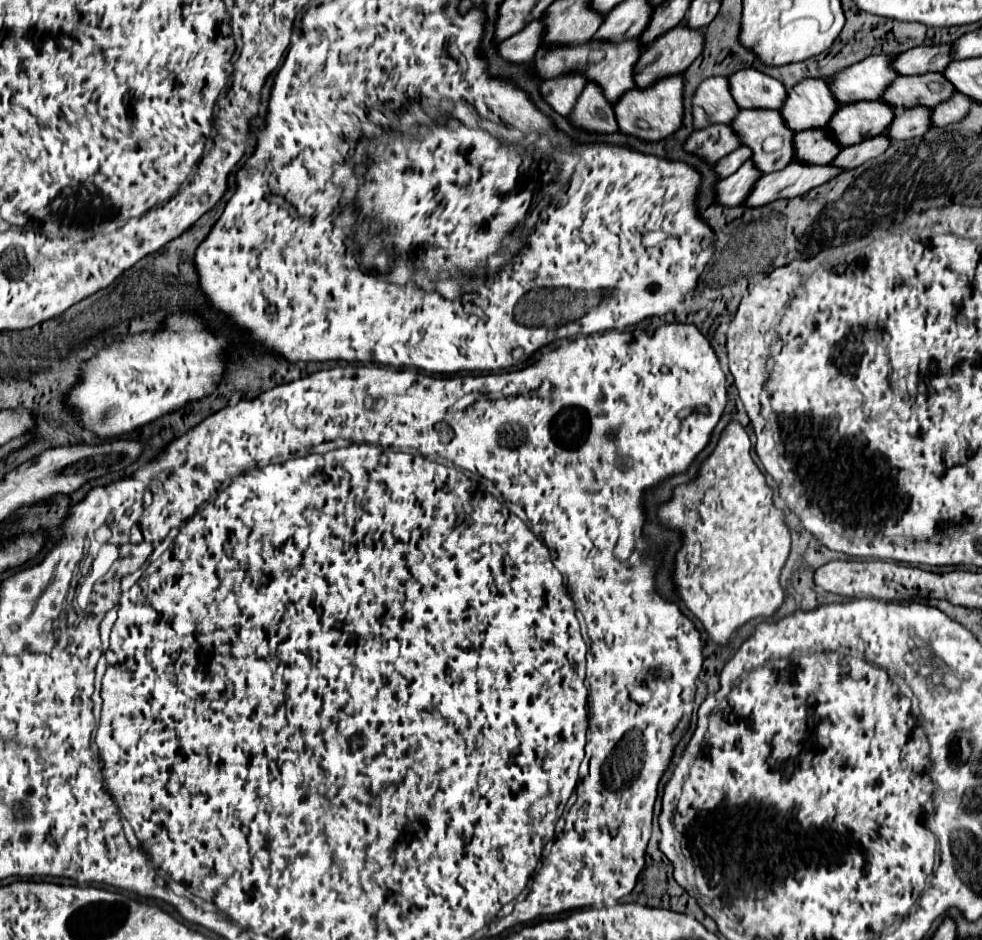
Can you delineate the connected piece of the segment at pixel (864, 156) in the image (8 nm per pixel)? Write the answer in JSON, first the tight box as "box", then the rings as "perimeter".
{"box":[830,133,890,169],"perimeter":[[[882,133],[880,137],[872,137],[868,141],[862,141],[862,143],[856,143],[852,147],[842,149],[840,155],[836,155],[836,159],[830,165],[838,167],[838,169],[856,169],[862,163],[884,153],[884,149],[888,149],[888,145],[890,145],[890,139],[884,137],[884,133]]]}

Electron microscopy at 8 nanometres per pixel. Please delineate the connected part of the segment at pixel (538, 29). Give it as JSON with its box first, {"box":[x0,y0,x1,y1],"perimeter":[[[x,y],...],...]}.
{"box":[498,19,544,65],"perimeter":[[[540,19],[532,21],[526,29],[522,29],[512,39],[506,39],[498,45],[498,55],[512,65],[520,65],[534,59],[534,53],[540,45],[540,39],[544,35],[544,25]]]}

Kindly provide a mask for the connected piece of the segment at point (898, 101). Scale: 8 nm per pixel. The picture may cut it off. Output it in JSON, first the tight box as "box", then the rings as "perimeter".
{"box":[880,73,952,107],"perimeter":[[[928,73],[920,77],[896,77],[880,97],[890,107],[936,107],[940,101],[952,97],[952,85],[944,81],[942,73]]]}

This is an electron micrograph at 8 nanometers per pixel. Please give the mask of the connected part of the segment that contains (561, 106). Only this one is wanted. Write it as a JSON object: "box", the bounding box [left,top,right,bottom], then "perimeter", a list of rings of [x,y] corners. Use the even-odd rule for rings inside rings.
{"box":[540,75,586,117],"perimeter":[[[562,75],[558,79],[542,81],[540,95],[558,115],[566,117],[572,111],[572,105],[576,103],[584,85],[586,79],[582,75]]]}

